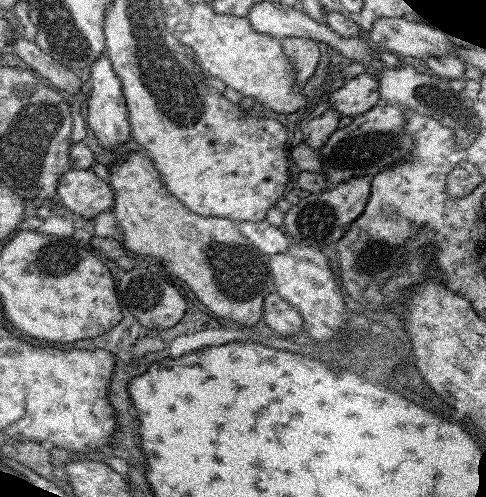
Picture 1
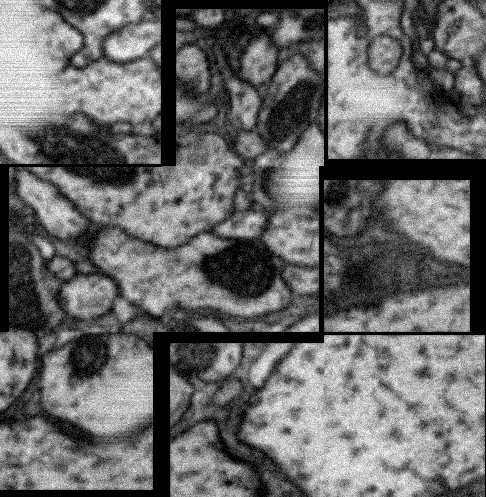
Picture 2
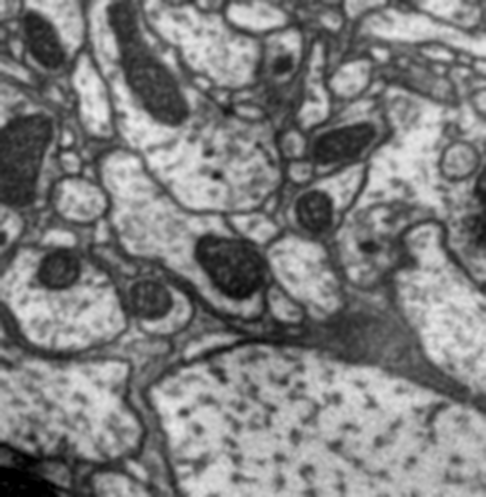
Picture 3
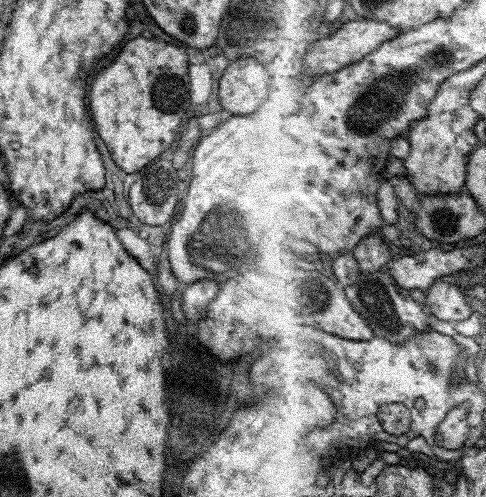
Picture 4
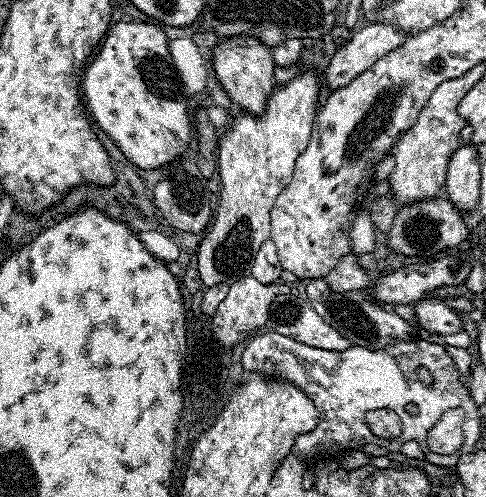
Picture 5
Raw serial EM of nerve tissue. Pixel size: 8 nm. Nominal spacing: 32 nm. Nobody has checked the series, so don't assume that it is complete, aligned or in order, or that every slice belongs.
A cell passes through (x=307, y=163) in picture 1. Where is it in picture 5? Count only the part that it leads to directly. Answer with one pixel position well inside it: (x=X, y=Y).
(x=346, y=277)

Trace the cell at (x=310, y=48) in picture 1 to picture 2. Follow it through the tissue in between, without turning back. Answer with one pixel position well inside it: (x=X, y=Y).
(x=189, y=63)

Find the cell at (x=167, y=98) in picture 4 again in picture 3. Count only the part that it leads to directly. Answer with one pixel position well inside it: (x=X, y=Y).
(x=61, y=303)

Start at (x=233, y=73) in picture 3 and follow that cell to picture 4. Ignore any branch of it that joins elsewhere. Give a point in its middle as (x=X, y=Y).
(x=440, y=142)

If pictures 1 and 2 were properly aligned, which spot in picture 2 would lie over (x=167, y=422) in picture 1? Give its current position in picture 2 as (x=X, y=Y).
(x=290, y=445)

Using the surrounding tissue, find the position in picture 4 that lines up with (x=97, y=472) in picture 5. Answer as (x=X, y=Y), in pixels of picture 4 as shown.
(x=89, y=480)

